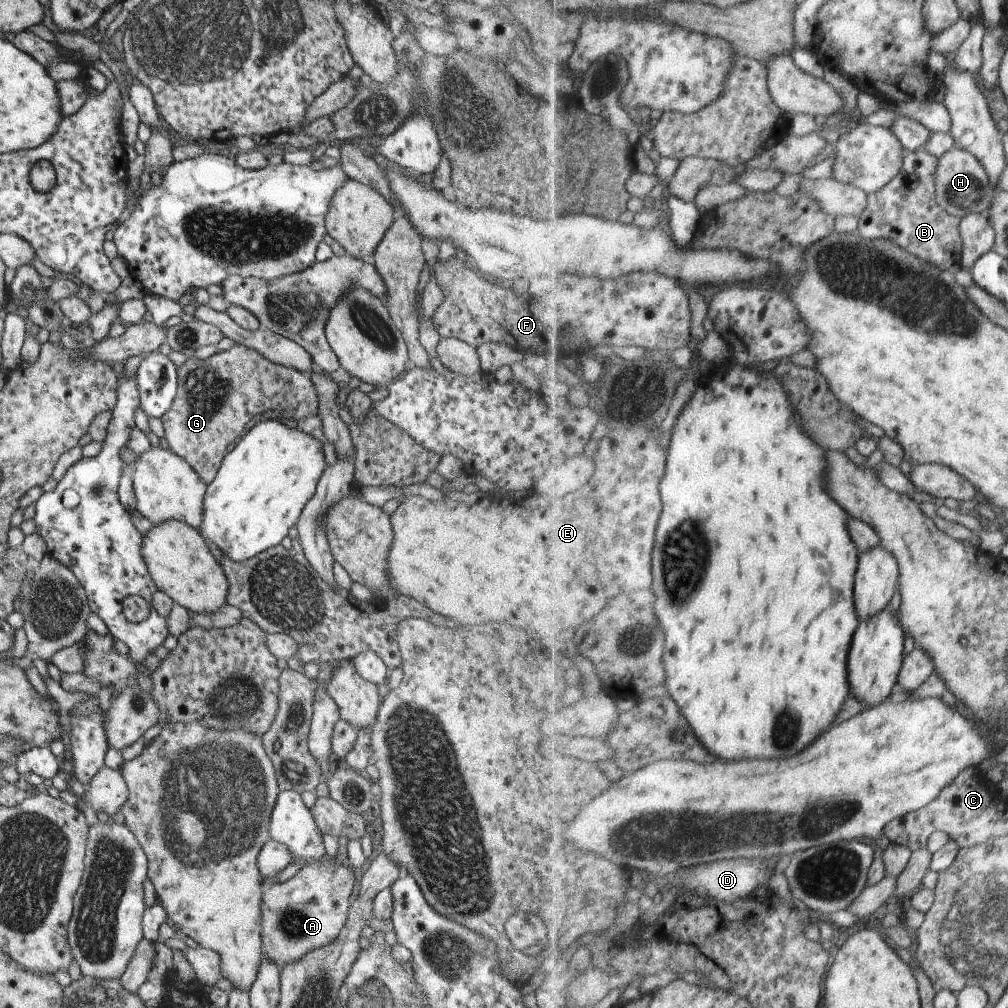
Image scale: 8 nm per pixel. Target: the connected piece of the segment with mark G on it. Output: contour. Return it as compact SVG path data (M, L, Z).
M233 345L220 348L212 356L199 360L186 358L176 368L177 387L171 406L159 418L168 450L185 460L204 483L215 477L229 444L247 431L245 424L263 412L285 412L289 418L312 418L317 415L317 394L309 378L299 370L273 364L251 348Z

